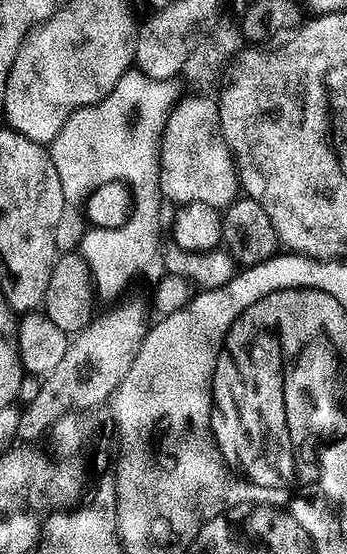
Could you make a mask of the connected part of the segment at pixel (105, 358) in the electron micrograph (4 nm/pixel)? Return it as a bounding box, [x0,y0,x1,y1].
[18,307,148,445]

